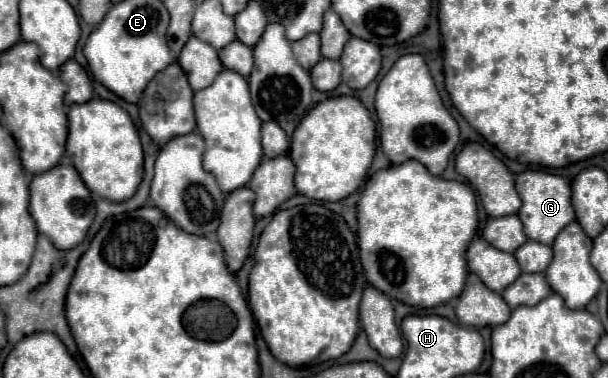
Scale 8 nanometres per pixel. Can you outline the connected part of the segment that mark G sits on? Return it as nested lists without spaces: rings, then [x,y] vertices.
[[[527,170],[517,174],[515,188],[523,202],[517,216],[523,222],[527,238],[537,240],[541,244],[553,244],[557,232],[561,232],[565,224],[575,220],[575,212],[571,206],[571,186],[565,178],[549,174],[549,172],[541,172],[541,170]]]

